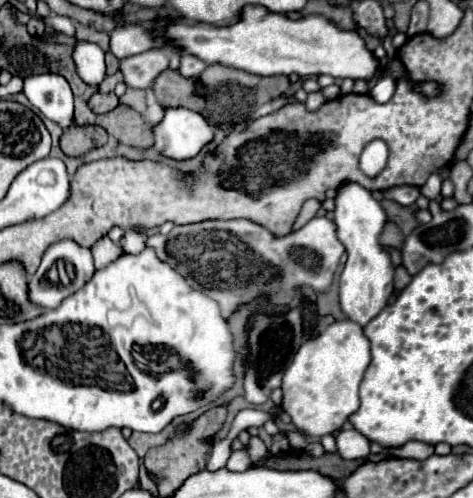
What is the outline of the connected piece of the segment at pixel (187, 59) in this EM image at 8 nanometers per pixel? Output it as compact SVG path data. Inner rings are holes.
M182 56L178 72L186 78L192 78L192 76L198 76L200 72L204 72L204 68L206 68L206 64L202 60L196 60L196 56Z

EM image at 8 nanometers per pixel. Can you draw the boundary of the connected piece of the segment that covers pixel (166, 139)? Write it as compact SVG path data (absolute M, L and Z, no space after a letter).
M164 108L164 118L158 126L152 126L154 132L154 146L160 154L174 158L174 160L186 160L200 152L202 146L206 146L212 140L212 128L210 124L194 110L188 108Z

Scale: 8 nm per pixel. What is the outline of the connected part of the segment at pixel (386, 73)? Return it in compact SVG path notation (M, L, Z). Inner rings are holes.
M386 66L386 68L382 70L382 74L378 76L376 84L372 86L372 90L370 90L370 96L372 96L376 102L384 104L384 102L388 102L388 100L392 98L392 94L394 94L394 88L396 88L396 82L392 80L390 66Z

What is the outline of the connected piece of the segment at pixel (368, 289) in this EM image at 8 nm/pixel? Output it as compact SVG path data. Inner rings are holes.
M348 182L338 190L332 220L338 226L338 238L348 254L348 260L340 274L340 308L350 320L364 326L368 324L368 320L376 318L382 312L382 308L388 304L390 294L394 292L394 266L390 262L390 254L380 244L380 232L386 224L386 212L382 210L380 202L372 198L370 190L362 188L356 182Z

